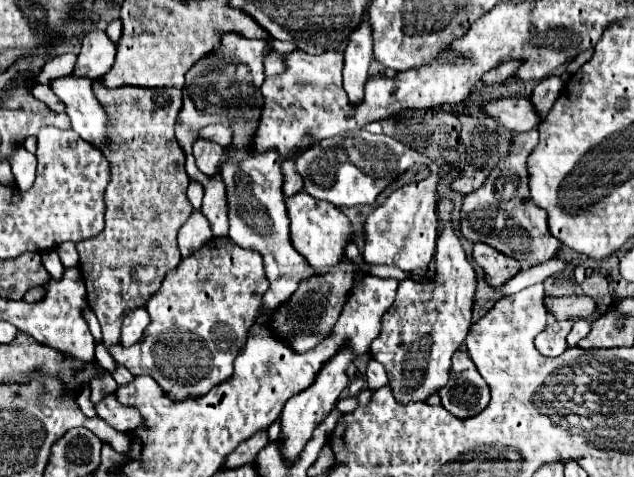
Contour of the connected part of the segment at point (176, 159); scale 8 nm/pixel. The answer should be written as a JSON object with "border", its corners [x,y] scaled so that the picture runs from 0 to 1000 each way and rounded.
{"border":[[[147,170],[145,187],[159,197],[156,214],[169,231],[181,314],[166,323],[175,344],[166,482],[144,503],[121,507],[121,528],[128,537],[125,566],[137,604],[137,637],[156,667],[166,725],[175,725],[188,721],[197,658],[229,642],[232,625],[251,608],[260,574],[282,553],[279,482],[295,465],[304,432],[292,407],[298,390],[292,323],[273,281],[276,247],[285,231],[285,189],[219,189],[216,201],[207,201],[194,197],[194,184],[169,189],[155,170]]]}

